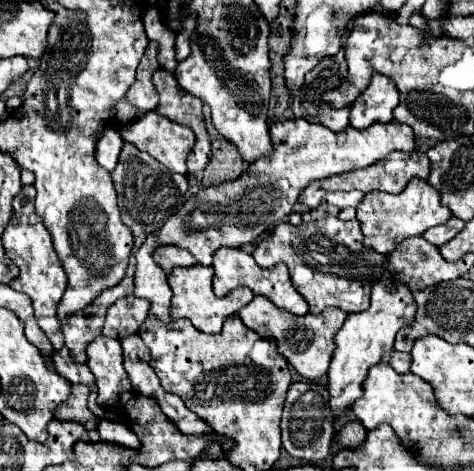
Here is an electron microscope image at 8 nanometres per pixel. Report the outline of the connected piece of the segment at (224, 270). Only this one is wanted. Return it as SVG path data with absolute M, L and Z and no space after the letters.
M221 248L213 254L213 268L215 268L215 278L213 278L215 296L227 296L227 292L231 292L233 288L245 286L245 288L251 288L253 294L267 296L275 306L289 310L291 314L303 316L309 310L305 298L301 298L301 294L297 294L297 290L293 290L285 264L275 264L273 268L261 268L261 266L257 266L257 262L251 254L239 250L239 248Z

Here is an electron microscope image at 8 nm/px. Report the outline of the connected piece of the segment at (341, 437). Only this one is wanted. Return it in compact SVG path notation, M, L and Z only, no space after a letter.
M349 422L349 424L345 424L345 428L337 434L337 440L339 440L339 444L345 446L345 448L355 448L355 446L359 446L359 444L365 440L365 434L367 434L367 430L365 430L359 422Z

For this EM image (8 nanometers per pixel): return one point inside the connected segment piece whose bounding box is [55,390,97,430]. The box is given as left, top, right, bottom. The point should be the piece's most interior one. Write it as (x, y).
(75, 408)

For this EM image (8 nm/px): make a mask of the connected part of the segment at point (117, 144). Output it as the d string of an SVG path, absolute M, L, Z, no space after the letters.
M105 128L103 138L97 142L97 162L107 168L109 172L117 164L119 152L123 148L123 140L115 128Z

